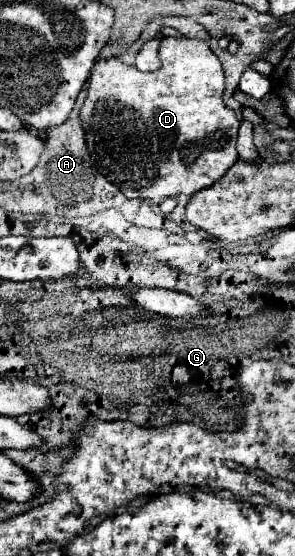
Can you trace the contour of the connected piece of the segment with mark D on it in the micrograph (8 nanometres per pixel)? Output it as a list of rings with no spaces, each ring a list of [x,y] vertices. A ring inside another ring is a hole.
[[[165,36],[161,38],[159,60],[161,68],[157,72],[139,72],[135,66],[123,64],[117,56],[99,60],[91,70],[87,80],[89,90],[79,110],[95,168],[127,198],[145,198],[157,204],[165,196],[193,196],[201,188],[211,186],[239,158],[235,150],[239,118],[221,100],[225,76],[209,44],[201,38]]]

